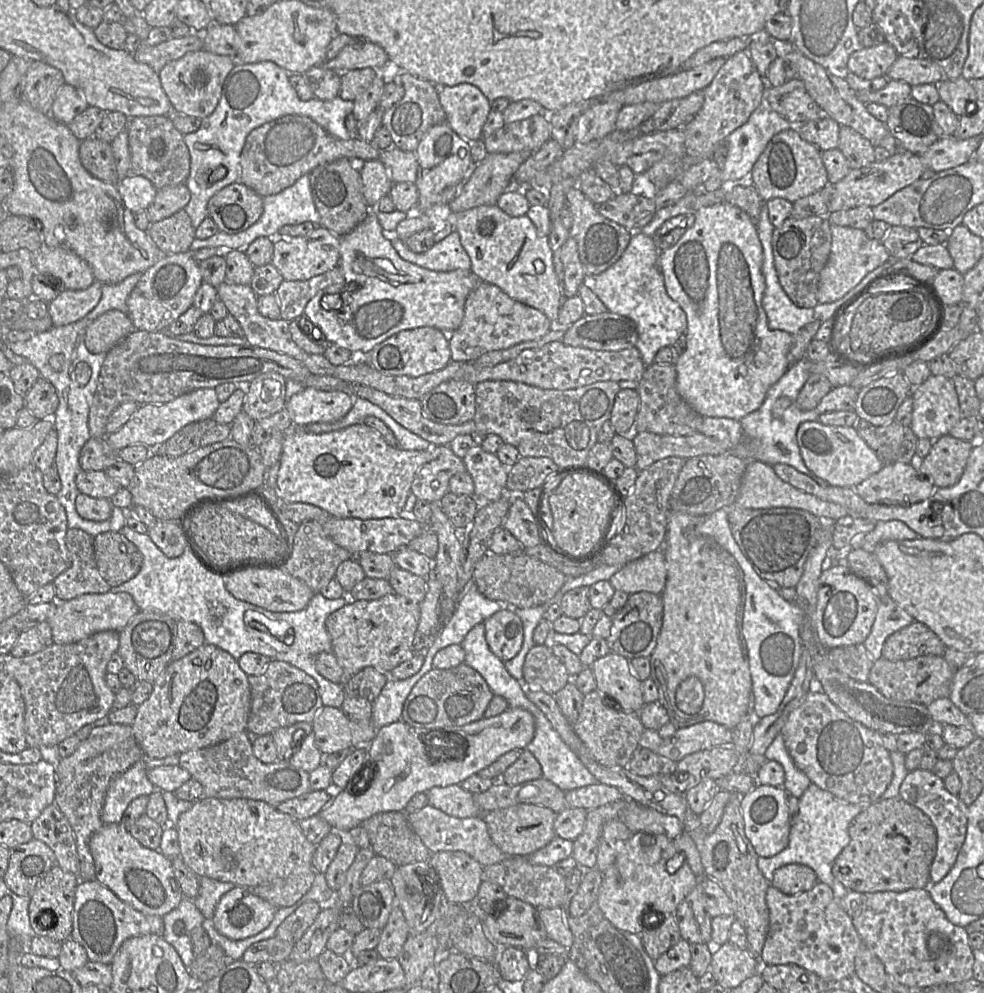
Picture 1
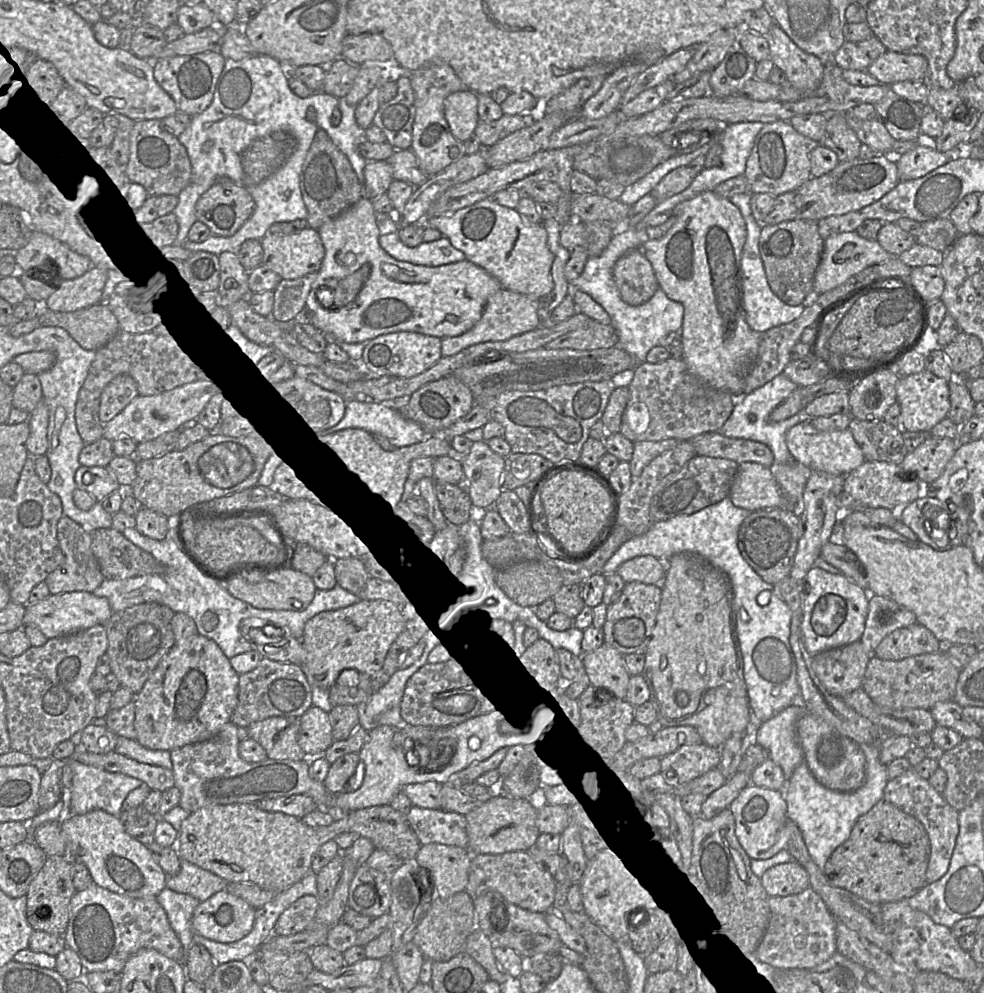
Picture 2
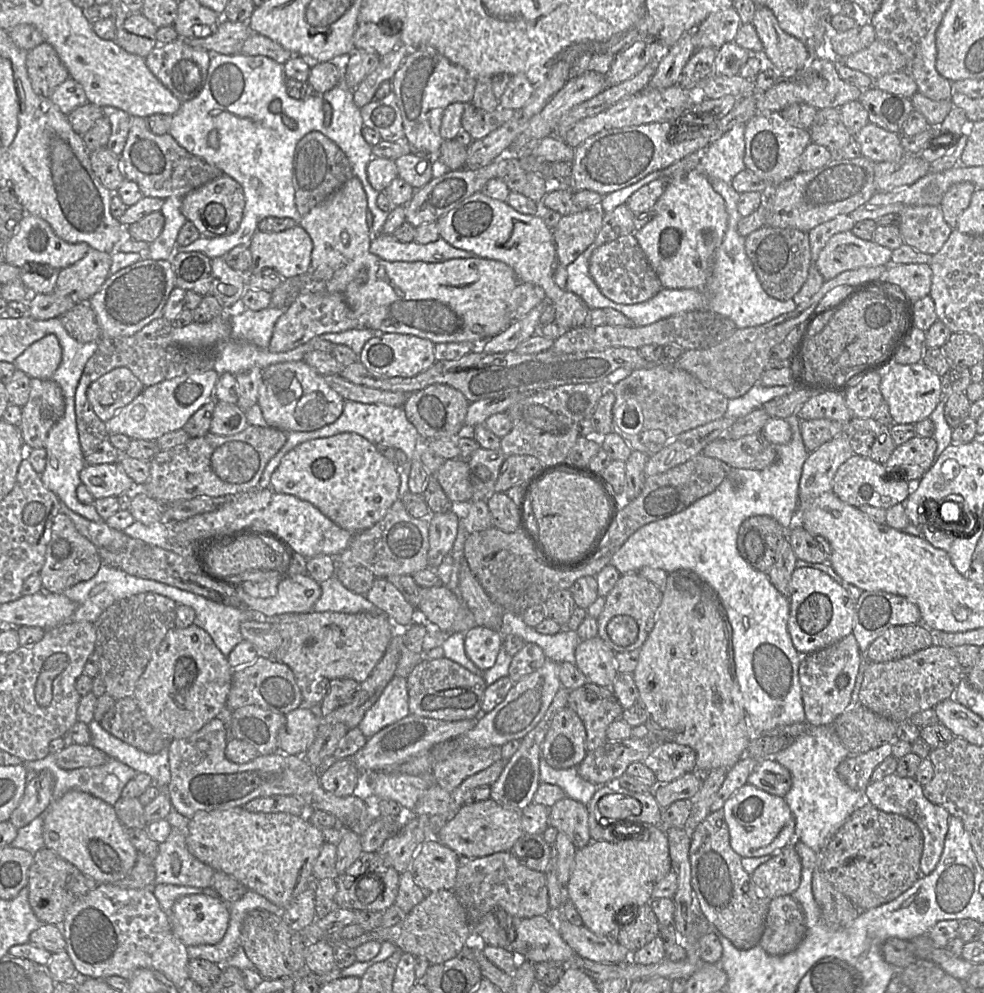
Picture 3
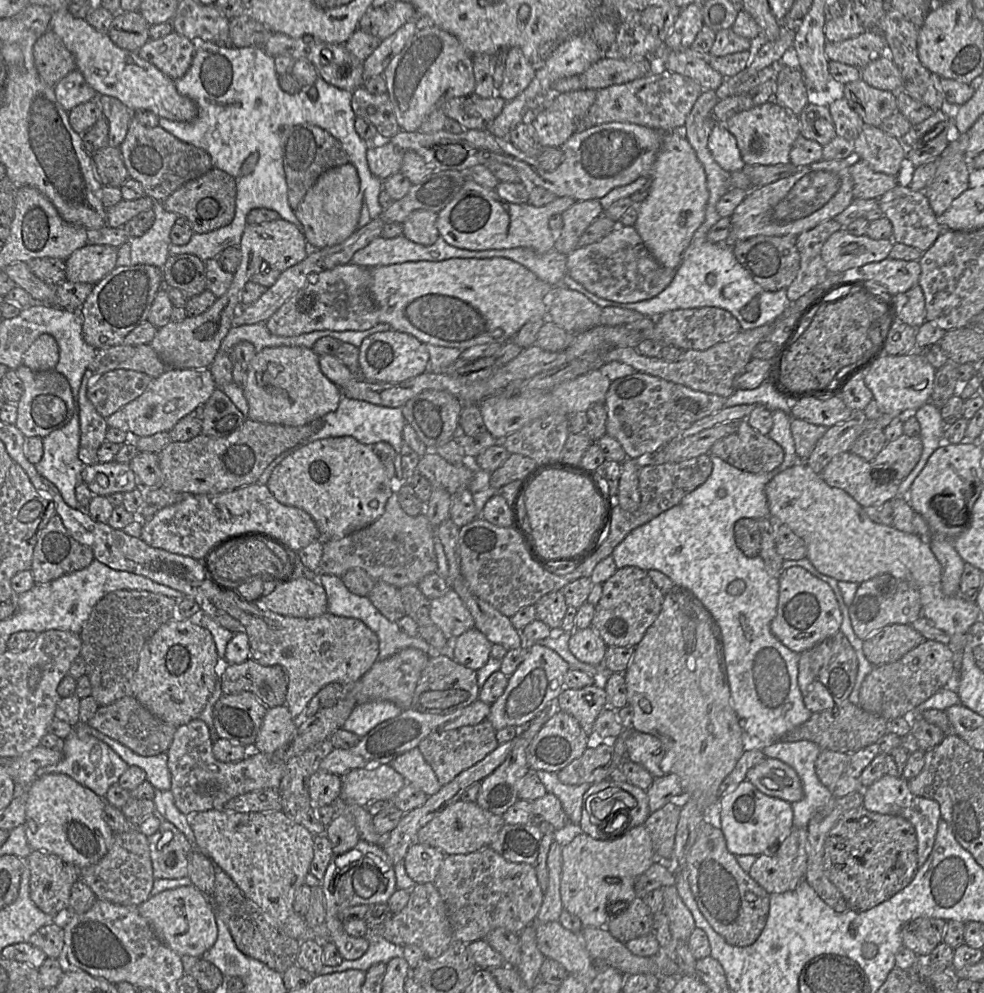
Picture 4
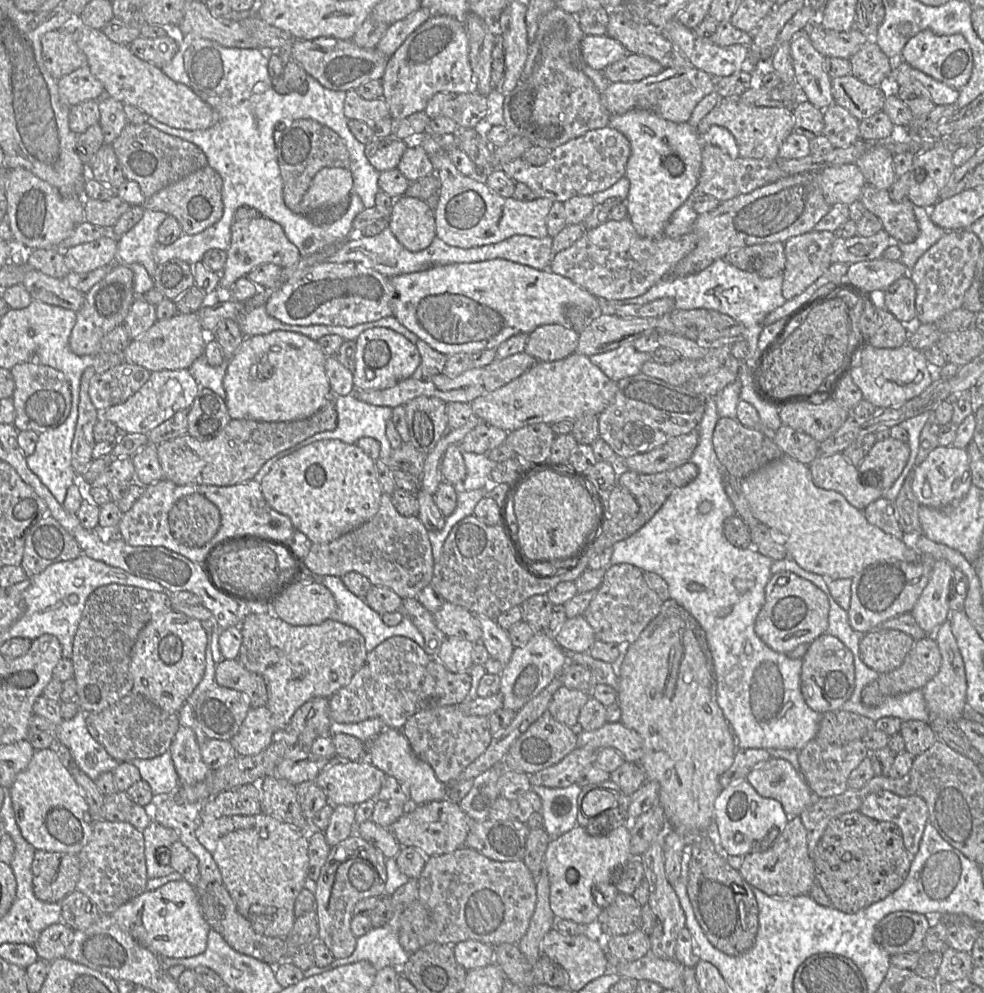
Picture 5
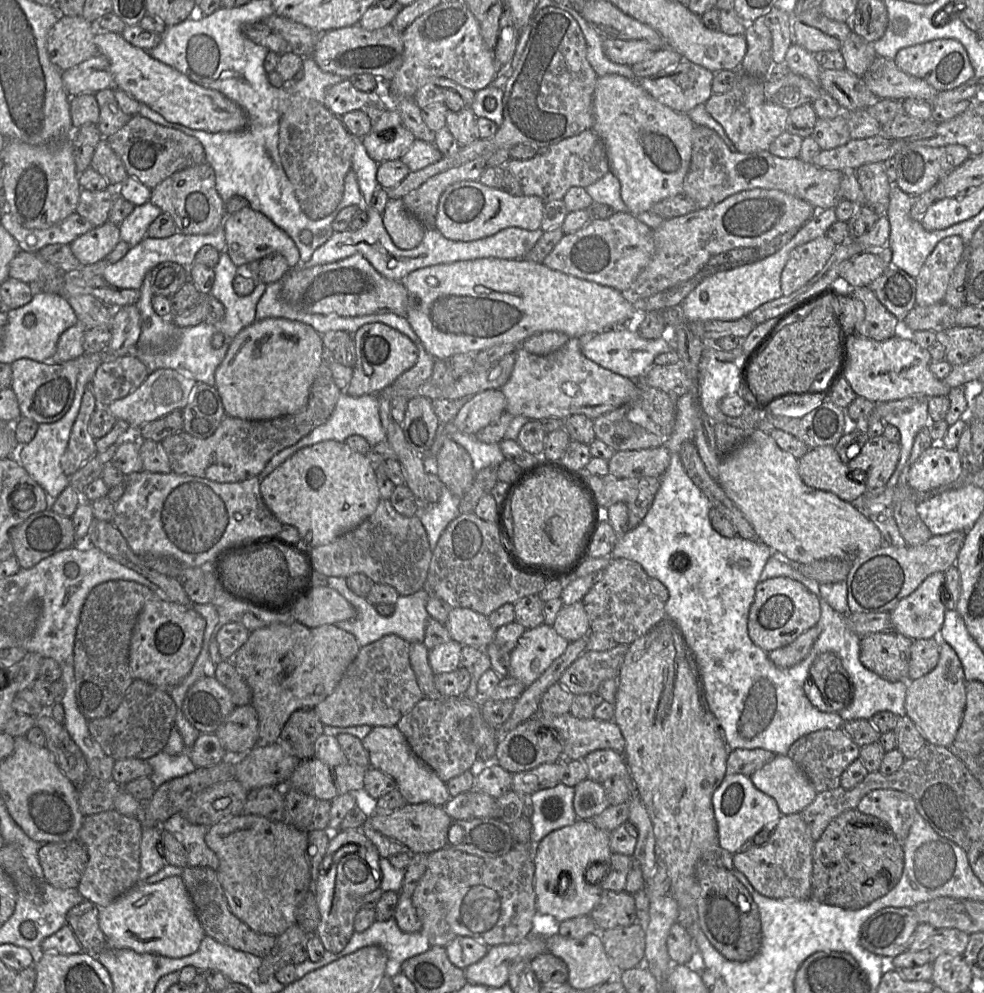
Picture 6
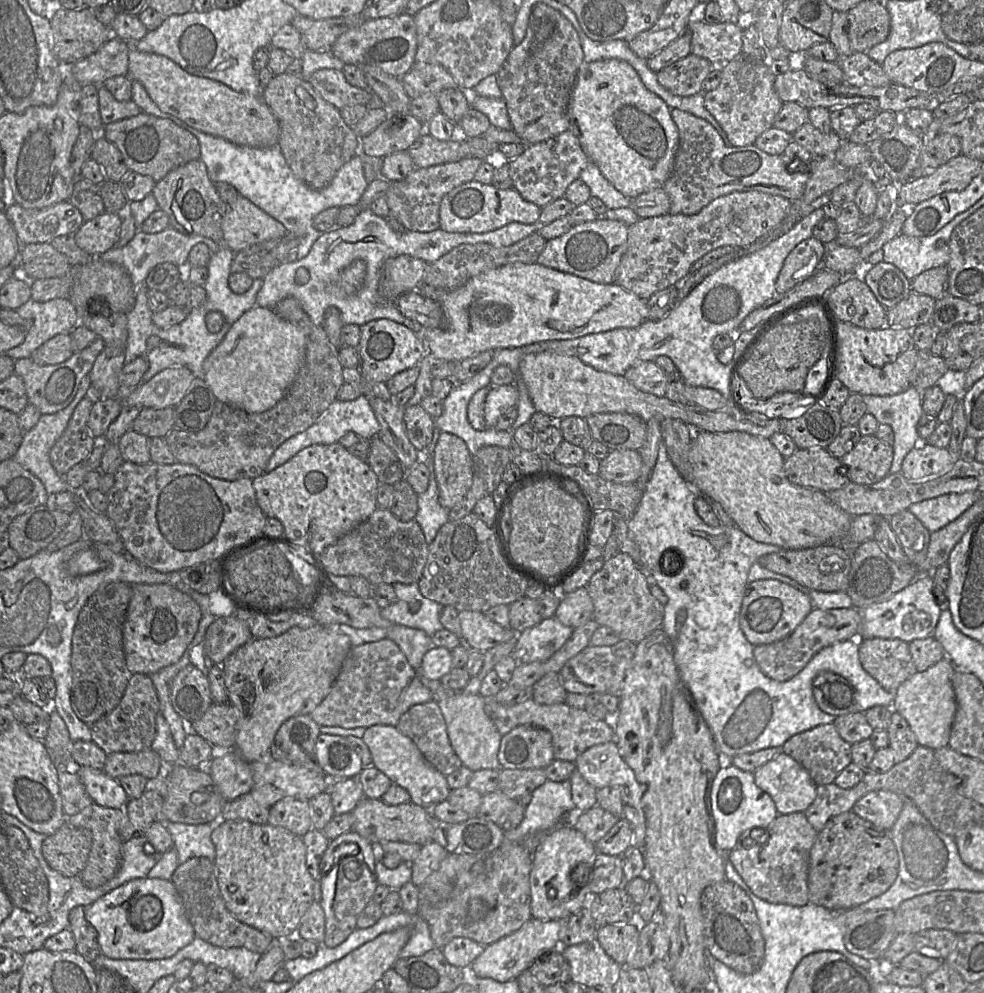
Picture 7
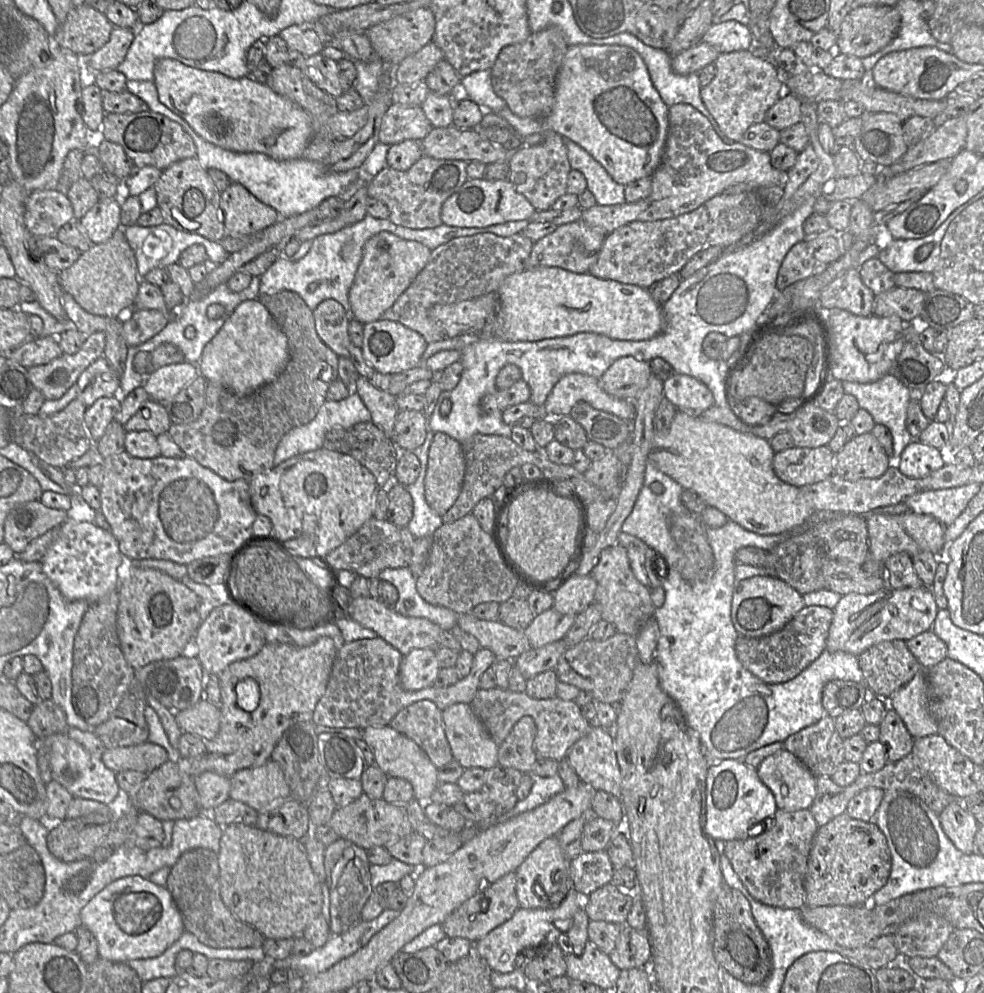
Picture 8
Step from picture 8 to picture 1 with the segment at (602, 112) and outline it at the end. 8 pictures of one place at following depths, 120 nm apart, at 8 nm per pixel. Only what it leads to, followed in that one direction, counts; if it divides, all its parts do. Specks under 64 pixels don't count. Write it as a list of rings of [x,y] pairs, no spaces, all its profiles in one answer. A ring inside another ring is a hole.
[[[721,202],[702,207],[694,213],[695,222],[679,241],[671,248],[660,251],[658,267],[663,275],[666,291],[669,297],[677,302],[687,317],[686,350],[678,356],[675,363],[676,388],[679,395],[698,414],[703,417],[730,418],[740,421],[746,415],[756,411],[763,404],[769,388],[774,385],[788,370],[790,363],[788,353],[793,343],[793,335],[786,331],[772,330],[768,326],[768,319],[762,306],[765,291],[765,279],[762,273],[763,248],[758,237],[757,229],[751,218],[740,208]]]

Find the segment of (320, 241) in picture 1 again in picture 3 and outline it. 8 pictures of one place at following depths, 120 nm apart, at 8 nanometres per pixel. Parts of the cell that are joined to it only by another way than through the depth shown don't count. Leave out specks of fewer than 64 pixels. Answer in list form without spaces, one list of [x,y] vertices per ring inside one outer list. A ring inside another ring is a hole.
[[[300,225],[279,232],[257,230],[248,247],[252,254],[248,274],[273,269],[287,279],[306,274],[311,266],[313,242]]]

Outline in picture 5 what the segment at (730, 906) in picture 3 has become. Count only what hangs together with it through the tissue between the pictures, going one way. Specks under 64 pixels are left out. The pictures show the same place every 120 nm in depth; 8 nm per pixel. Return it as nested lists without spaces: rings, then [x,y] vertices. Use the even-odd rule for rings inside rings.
[[[712,832],[680,834],[686,839],[690,855],[687,890],[698,923],[709,942],[721,952],[739,956],[748,952],[755,944],[759,928],[759,908],[752,886],[734,869],[725,855],[719,852]]]

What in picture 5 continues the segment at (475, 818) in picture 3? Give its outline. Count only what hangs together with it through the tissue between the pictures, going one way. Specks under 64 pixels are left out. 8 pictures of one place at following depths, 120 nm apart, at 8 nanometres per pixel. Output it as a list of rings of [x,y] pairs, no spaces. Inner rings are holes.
[[[445,798],[418,806],[409,806],[407,811],[389,829],[402,847],[416,847],[425,856],[431,857],[448,854],[466,847],[466,838],[473,822],[476,821],[470,818],[458,803]]]

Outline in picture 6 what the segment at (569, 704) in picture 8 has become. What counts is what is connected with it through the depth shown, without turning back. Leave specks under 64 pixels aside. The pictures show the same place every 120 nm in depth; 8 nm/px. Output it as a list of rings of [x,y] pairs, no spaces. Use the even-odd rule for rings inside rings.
[[[571,713],[559,716],[539,714],[537,718],[551,729],[562,745],[562,758],[583,760],[588,754],[603,749],[611,749],[624,754],[625,739],[614,721],[579,719]]]

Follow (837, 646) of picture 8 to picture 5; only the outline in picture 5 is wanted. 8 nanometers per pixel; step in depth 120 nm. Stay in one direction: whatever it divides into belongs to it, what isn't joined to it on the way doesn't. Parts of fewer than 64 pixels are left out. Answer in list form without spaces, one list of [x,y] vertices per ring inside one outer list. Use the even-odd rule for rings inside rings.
[[[936,560],[928,584],[911,610],[917,624],[928,636],[949,619],[949,589],[953,567],[945,560]]]

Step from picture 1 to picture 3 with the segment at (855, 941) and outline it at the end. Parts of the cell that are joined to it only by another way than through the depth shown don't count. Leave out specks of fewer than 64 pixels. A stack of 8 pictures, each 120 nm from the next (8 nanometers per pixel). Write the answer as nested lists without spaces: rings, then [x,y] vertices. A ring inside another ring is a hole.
[[[792,895],[770,901],[763,935],[759,945],[770,955],[782,956],[795,950],[806,933],[801,905]]]

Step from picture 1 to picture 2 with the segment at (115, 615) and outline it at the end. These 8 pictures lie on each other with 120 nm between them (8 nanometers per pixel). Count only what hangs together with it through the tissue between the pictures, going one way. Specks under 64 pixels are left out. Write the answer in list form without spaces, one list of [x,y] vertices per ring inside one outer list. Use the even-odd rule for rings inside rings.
[[[67,592],[49,595],[36,603],[27,603],[23,617],[24,625],[34,624],[48,638],[77,633],[95,625],[105,624],[113,615],[109,601],[91,592]]]

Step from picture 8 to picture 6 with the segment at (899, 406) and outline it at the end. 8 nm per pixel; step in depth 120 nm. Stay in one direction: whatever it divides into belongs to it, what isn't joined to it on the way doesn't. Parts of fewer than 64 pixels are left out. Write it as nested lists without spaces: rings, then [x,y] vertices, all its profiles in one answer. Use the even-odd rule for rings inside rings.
[[[920,398],[912,408],[896,414],[888,414],[883,418],[885,424],[891,424],[900,432],[900,458],[897,467],[889,479],[887,486],[894,487],[908,463],[917,434],[930,421],[928,414],[928,398]]]

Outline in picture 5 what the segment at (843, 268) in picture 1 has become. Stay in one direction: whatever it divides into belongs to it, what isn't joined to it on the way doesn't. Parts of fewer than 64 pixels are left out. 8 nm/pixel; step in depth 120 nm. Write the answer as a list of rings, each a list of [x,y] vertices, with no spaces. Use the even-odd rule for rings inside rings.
[[[884,229],[870,237],[858,235],[851,238],[836,237],[831,246],[831,264],[841,262],[851,265],[881,258],[891,243],[892,238]]]

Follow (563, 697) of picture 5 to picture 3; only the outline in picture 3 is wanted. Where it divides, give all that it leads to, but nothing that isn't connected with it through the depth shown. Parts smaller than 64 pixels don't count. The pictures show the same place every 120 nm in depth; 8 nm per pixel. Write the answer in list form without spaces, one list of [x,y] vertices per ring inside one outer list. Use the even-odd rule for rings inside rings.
[[[589,682],[569,692],[567,706],[577,713],[584,724],[587,752],[608,741],[608,726],[624,711],[611,688]]]

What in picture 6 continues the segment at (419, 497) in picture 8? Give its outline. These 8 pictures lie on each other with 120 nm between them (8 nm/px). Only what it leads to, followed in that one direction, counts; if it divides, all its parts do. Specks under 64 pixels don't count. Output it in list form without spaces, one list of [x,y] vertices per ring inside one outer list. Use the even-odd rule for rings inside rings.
[[[442,483],[441,496],[437,503],[422,507],[417,513],[421,520],[427,536],[431,550],[434,550],[437,542],[451,521],[460,515],[460,499],[454,496]]]

